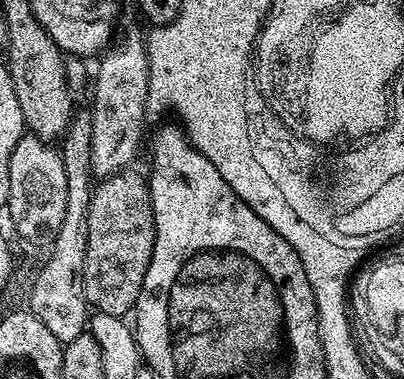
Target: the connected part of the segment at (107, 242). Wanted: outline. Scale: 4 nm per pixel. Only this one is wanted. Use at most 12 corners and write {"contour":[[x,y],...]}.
{"contour":[[148,179],[93,189],[84,299],[124,318],[154,256]]}

